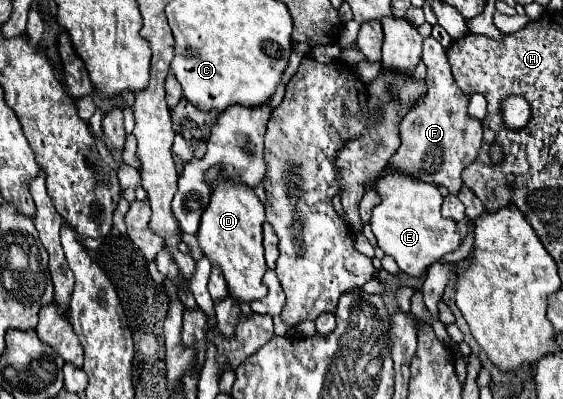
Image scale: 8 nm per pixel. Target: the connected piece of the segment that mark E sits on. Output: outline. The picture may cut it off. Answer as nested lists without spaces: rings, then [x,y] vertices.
[[[385,175],[383,179],[379,179],[377,187],[381,195],[381,205],[377,205],[371,211],[371,229],[377,237],[379,247],[385,251],[385,255],[391,255],[397,261],[403,273],[421,277],[435,261],[439,261],[443,255],[457,251],[461,247],[461,235],[459,235],[457,223],[441,215],[441,193],[437,191],[435,185],[423,183],[417,179],[407,179],[407,175],[389,175],[389,177]]]

